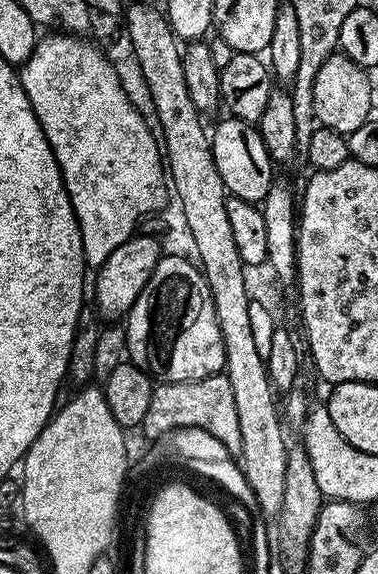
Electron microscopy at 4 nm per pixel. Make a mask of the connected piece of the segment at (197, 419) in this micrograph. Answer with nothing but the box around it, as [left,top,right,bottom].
[141,373,240,452]

